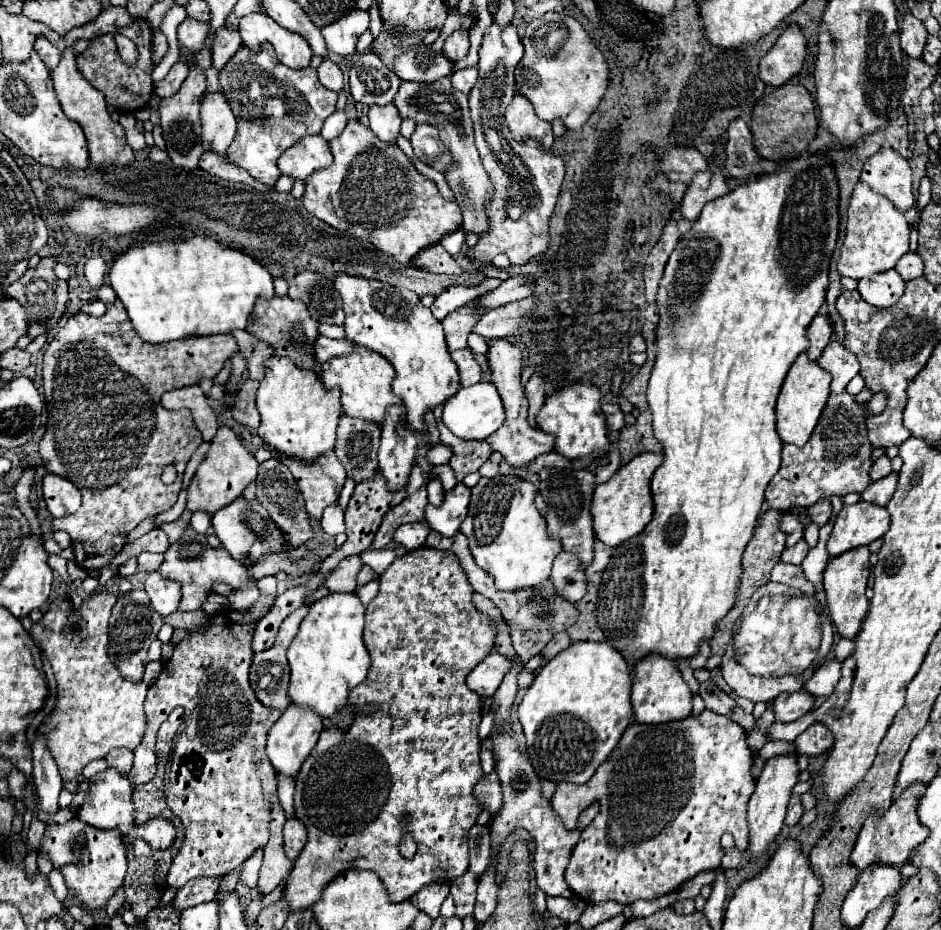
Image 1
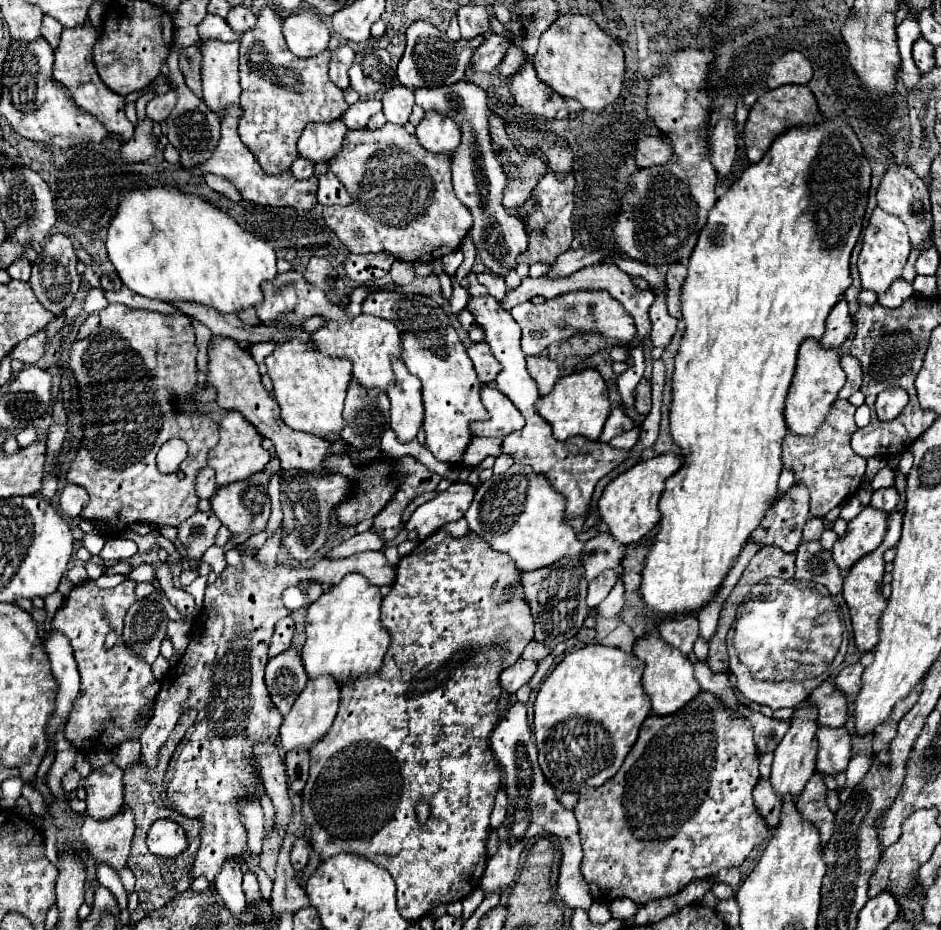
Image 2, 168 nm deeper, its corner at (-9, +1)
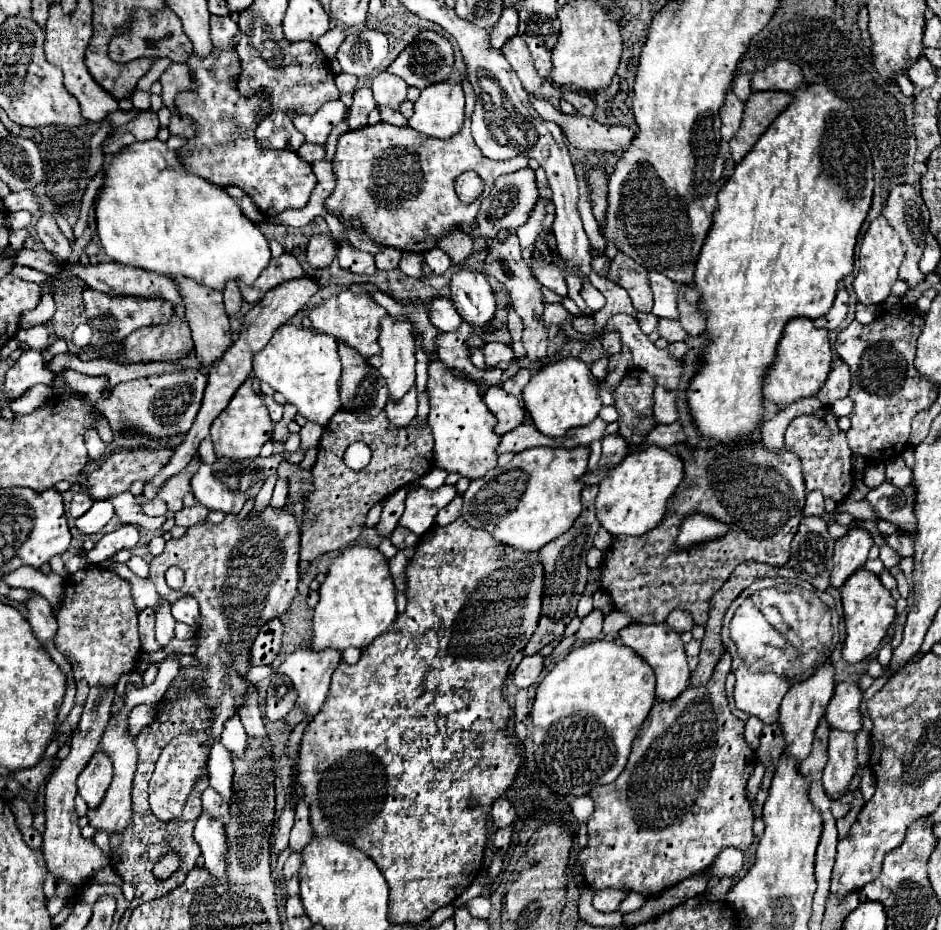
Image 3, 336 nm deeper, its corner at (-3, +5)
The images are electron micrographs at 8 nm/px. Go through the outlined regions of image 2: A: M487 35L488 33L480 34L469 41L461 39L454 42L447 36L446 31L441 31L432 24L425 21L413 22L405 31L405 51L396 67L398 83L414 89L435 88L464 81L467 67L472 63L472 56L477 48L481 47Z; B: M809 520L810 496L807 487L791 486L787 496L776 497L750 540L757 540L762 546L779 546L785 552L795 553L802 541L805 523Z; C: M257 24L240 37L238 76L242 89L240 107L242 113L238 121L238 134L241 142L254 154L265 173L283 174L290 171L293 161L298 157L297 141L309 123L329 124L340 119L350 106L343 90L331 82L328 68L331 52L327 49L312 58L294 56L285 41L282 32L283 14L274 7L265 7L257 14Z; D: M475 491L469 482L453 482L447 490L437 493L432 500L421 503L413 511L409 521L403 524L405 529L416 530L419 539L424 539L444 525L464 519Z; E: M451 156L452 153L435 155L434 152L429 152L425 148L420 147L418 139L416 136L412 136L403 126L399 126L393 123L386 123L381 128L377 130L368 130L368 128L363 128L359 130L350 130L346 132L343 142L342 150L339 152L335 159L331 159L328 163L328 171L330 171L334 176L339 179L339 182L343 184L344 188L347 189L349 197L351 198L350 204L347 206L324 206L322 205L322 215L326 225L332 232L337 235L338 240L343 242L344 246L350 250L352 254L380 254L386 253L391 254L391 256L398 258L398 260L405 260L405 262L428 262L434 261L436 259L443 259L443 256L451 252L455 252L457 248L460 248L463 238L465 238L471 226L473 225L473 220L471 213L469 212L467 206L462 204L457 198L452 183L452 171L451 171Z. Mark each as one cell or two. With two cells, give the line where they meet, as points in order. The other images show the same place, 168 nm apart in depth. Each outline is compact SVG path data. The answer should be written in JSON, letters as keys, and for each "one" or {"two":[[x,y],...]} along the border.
{"A":"one","B":"one","C":"one","D":"one","E":"one"}

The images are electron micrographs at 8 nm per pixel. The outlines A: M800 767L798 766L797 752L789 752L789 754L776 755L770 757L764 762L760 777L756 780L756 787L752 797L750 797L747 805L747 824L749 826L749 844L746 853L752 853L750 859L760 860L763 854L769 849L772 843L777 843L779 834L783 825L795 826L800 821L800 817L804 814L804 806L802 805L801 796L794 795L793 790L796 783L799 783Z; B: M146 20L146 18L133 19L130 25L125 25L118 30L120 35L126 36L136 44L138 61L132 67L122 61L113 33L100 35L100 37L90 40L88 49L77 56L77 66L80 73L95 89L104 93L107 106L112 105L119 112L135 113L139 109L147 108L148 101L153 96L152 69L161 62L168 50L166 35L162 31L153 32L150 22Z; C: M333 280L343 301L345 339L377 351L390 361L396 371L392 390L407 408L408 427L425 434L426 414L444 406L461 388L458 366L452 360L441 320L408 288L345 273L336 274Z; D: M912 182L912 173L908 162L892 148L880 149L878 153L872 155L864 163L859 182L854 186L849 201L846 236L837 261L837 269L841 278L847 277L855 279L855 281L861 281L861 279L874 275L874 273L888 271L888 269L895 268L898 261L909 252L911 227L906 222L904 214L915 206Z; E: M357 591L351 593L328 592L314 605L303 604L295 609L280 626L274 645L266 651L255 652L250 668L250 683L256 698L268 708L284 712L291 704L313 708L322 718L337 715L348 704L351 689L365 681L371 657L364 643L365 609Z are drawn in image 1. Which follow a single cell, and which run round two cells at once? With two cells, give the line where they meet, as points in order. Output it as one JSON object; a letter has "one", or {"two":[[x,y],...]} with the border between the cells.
{"A":{"two":[[792,793],[788,799],[784,817],[785,823]]},"B":{"two":[[153,32],[150,48],[150,59],[153,66]]},"C":"one","D":{"two":[[859,182],[864,182],[876,192],[885,196],[903,214]]},"E":{"two":[[309,606],[286,652],[287,663],[290,669],[287,695],[291,702]]}}

